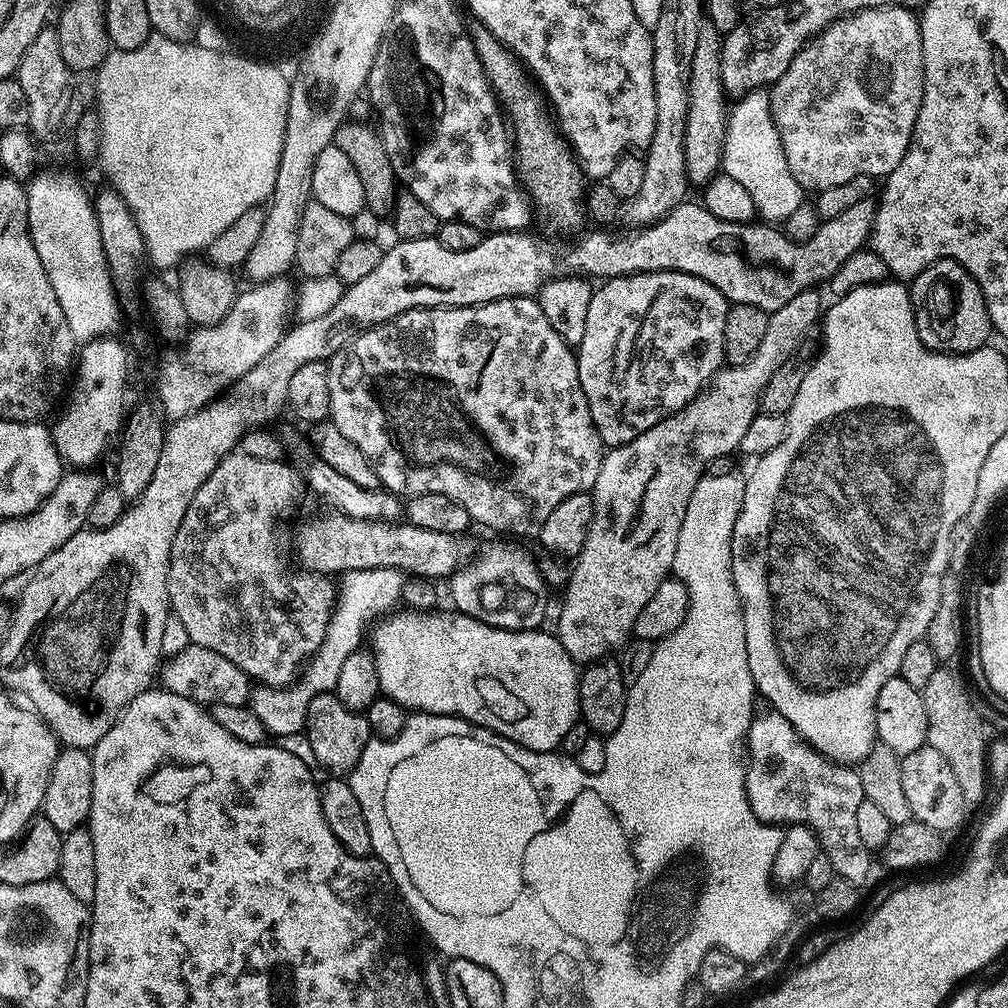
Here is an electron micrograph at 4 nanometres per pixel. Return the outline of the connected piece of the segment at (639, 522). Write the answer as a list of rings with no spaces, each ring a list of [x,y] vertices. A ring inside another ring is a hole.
[[[808,288],[802,294],[794,294],[794,298],[790,298],[782,310],[771,313],[766,334],[762,334],[762,342],[758,342],[758,350],[752,358],[744,364],[721,367],[704,391],[683,410],[650,426],[650,430],[638,434],[638,438],[629,444],[617,444],[605,451],[596,484],[590,490],[592,521],[586,542],[580,555],[575,557],[573,564],[576,565],[564,588],[564,605],[560,608],[560,617],[554,627],[566,654],[570,654],[577,665],[587,666],[611,657],[628,643],[633,635],[634,622],[638,614],[642,614],[642,606],[650,602],[654,590],[658,590],[658,586],[662,586],[672,572],[674,550],[678,550],[678,530],[682,530],[682,518],[686,518],[686,506],[690,502],[690,494],[694,494],[694,486],[698,486],[700,479],[706,475],[708,464],[714,458],[733,455],[739,449],[750,422],[754,422],[761,411],[760,399],[762,390],[766,390],[766,382],[770,382],[776,371],[799,353],[807,337],[804,335],[815,324],[817,327],[822,316],[818,293],[816,288]]]

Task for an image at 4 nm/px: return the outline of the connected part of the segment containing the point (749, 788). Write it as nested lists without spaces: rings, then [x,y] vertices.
[[[771,710],[752,720],[746,733],[746,748],[747,744],[752,765],[747,765],[744,774],[744,793],[752,813],[763,824],[804,824],[815,834],[821,853],[832,863],[833,873],[851,884],[863,885],[874,856],[858,838],[858,806],[865,800],[859,771],[828,759],[804,740],[782,714]]]

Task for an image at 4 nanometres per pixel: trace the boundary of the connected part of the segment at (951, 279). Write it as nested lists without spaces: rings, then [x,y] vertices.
[[[947,258],[926,266],[911,281],[910,295],[912,307],[916,309],[916,329],[920,335],[920,341],[932,352],[973,352],[985,347],[989,343],[988,335],[993,335],[994,329],[990,322],[990,314],[986,310],[986,301],[978,282],[963,268],[957,260]]]

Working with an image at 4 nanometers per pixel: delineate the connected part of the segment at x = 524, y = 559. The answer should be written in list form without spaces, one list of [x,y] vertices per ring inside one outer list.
[[[496,544],[493,548],[484,548],[469,564],[461,563],[450,577],[452,583],[452,600],[455,611],[466,614],[470,618],[480,620],[495,628],[505,628],[511,632],[526,632],[541,627],[544,615],[548,612],[548,588],[532,561],[528,552],[520,548],[507,548],[504,544]]]

